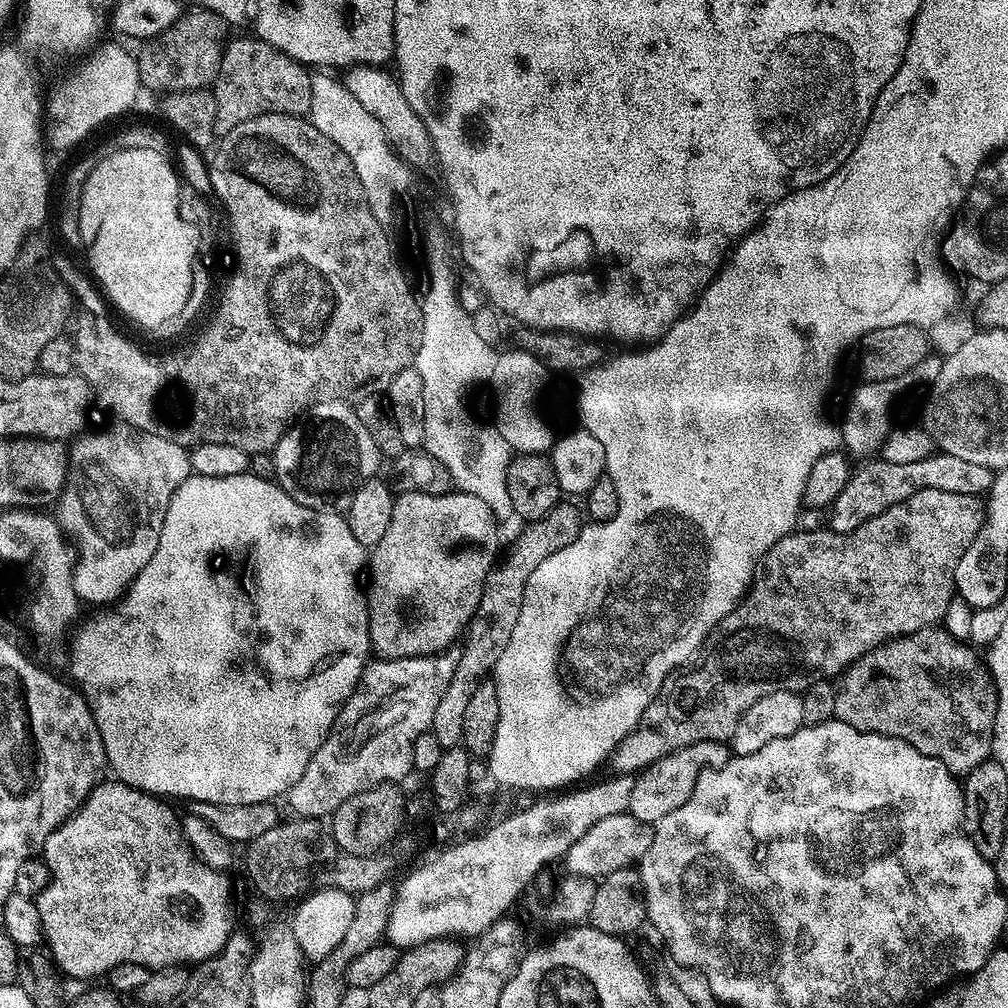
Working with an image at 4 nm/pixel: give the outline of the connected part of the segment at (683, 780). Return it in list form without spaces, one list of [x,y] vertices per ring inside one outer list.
[[[718,740],[682,746],[682,750],[674,750],[674,754],[658,758],[658,762],[654,762],[635,777],[627,813],[644,823],[656,825],[662,818],[666,818],[666,814],[678,810],[678,806],[682,806],[682,802],[686,802],[690,794],[694,794],[694,786],[705,770],[726,766],[729,759],[729,745]]]

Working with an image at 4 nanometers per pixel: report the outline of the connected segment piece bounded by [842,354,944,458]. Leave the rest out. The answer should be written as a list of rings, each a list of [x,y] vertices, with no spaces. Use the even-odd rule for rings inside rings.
[[[929,354],[925,360],[918,362],[914,370],[902,374],[898,378],[889,380],[869,380],[860,382],[860,385],[852,392],[852,397],[848,400],[848,405],[844,408],[844,424],[842,423],[842,444],[853,457],[872,458],[883,449],[890,433],[894,427],[892,421],[892,411],[896,408],[899,400],[908,400],[911,396],[916,396],[931,388],[938,378],[938,370],[942,370],[943,359],[936,354]]]

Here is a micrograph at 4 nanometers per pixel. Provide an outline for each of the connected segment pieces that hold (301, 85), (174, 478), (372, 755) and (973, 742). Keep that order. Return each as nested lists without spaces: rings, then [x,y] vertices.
[[[240,34],[240,37],[229,39],[224,49],[222,66],[211,89],[216,99],[216,134],[223,138],[227,132],[234,130],[242,122],[262,114],[290,114],[304,116],[310,110],[310,82],[312,72],[305,65],[299,64],[282,50],[270,46],[264,40],[258,40],[251,34]]]
[[[116,423],[118,424],[114,425],[113,428],[104,428],[101,432],[85,431],[71,441],[68,453],[68,477],[58,501],[58,509],[60,508],[58,523],[74,549],[76,557],[74,590],[76,591],[77,598],[82,602],[88,602],[88,600],[108,600],[111,596],[119,598],[127,592],[128,585],[131,584],[132,579],[143,570],[146,562],[150,562],[150,558],[154,558],[154,550],[158,550],[158,542],[162,534],[162,526],[166,522],[166,510],[170,506],[170,498],[174,498],[178,486],[182,486],[182,482],[186,482],[186,478],[193,475],[189,449],[181,444],[179,439],[173,438],[168,434],[164,437],[147,435],[144,428],[136,428],[132,423]]]
[[[453,646],[434,656],[415,656],[401,660],[376,658],[365,664],[356,689],[340,709],[331,734],[326,742],[322,742],[322,746],[318,746],[314,758],[310,758],[302,778],[298,778],[298,782],[294,782],[286,794],[286,801],[296,811],[293,813],[300,818],[331,817],[338,806],[346,802],[346,798],[354,798],[354,794],[362,794],[362,790],[370,790],[379,784],[400,782],[407,772],[411,773],[414,738],[431,729],[434,712],[450,685],[460,651],[459,647]]]
[[[943,626],[923,628],[894,640],[885,640],[845,668],[835,681],[834,717],[859,732],[905,740],[914,750],[938,758],[953,776],[963,778],[974,766],[993,755],[994,728],[990,728],[990,724],[995,722],[999,704],[991,670],[975,651],[979,652],[965,641],[955,640]]]

